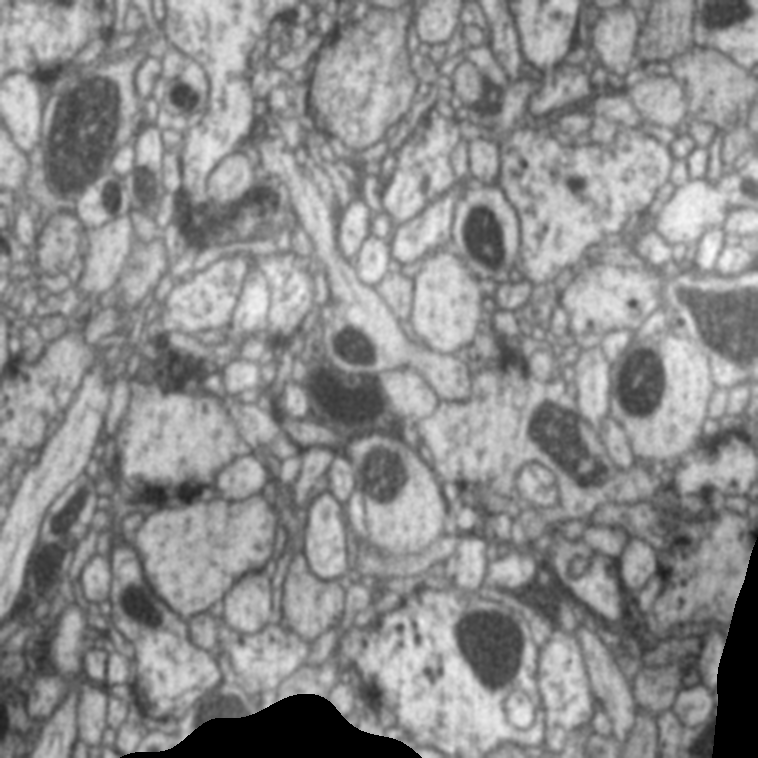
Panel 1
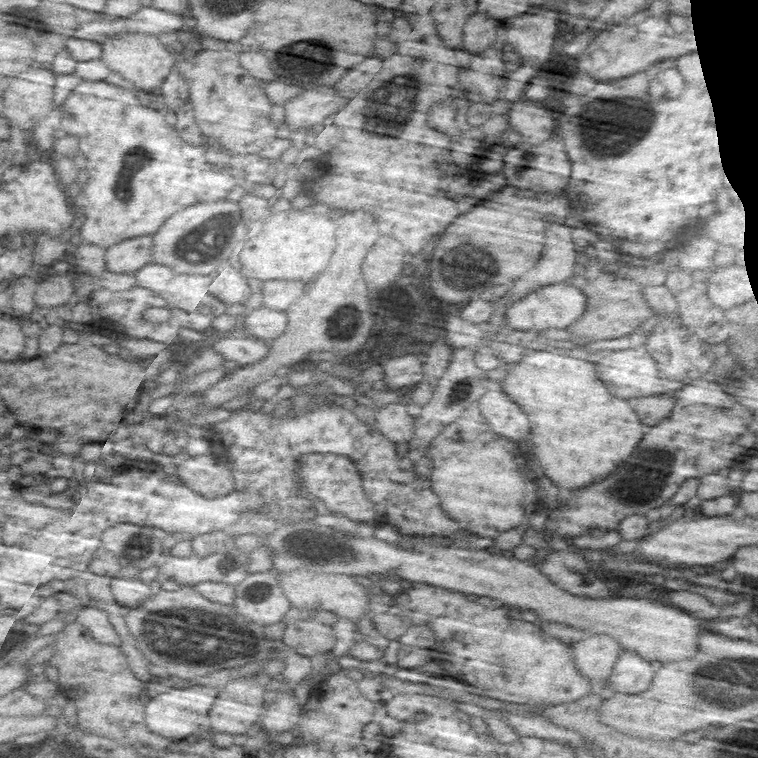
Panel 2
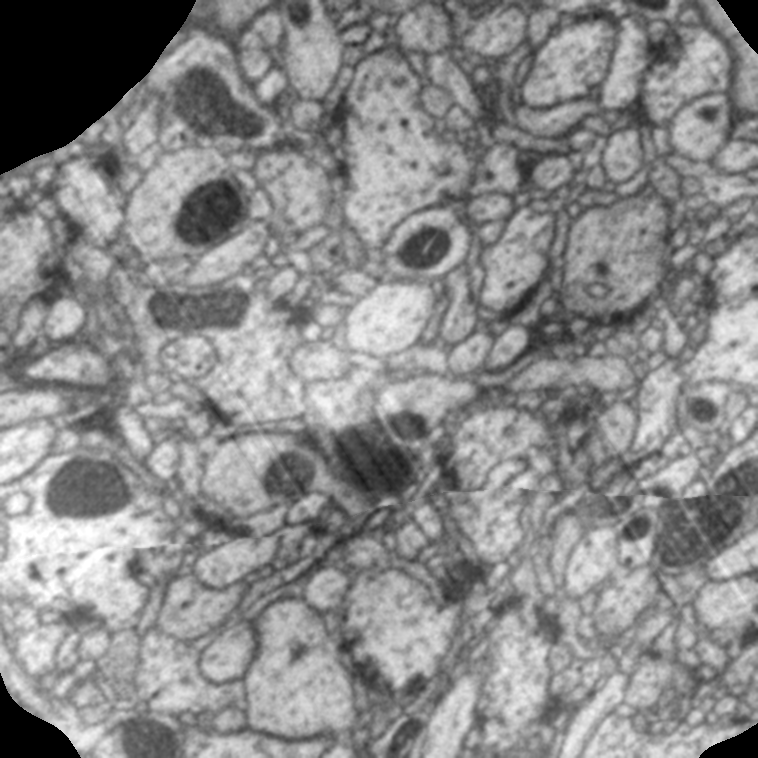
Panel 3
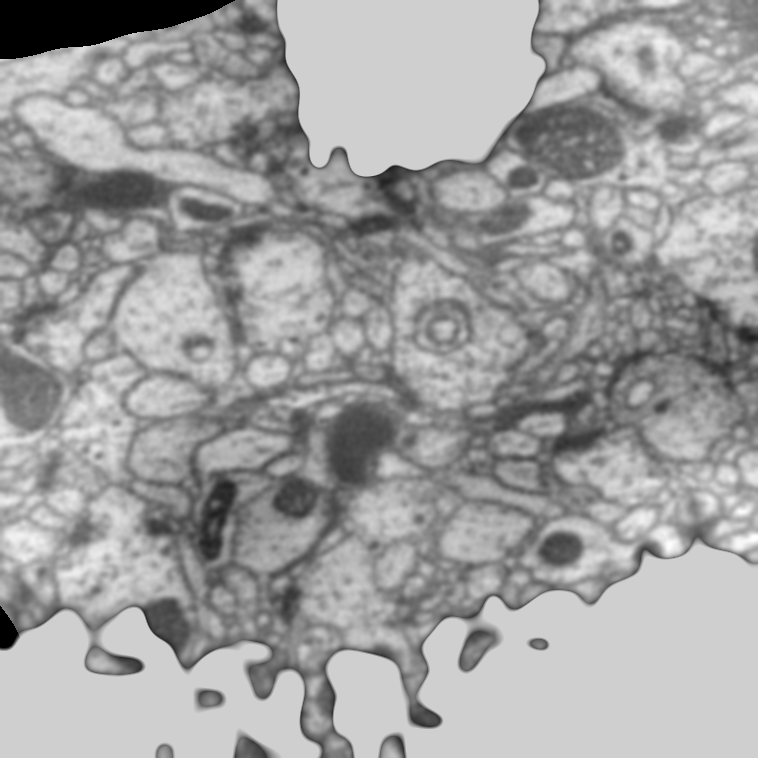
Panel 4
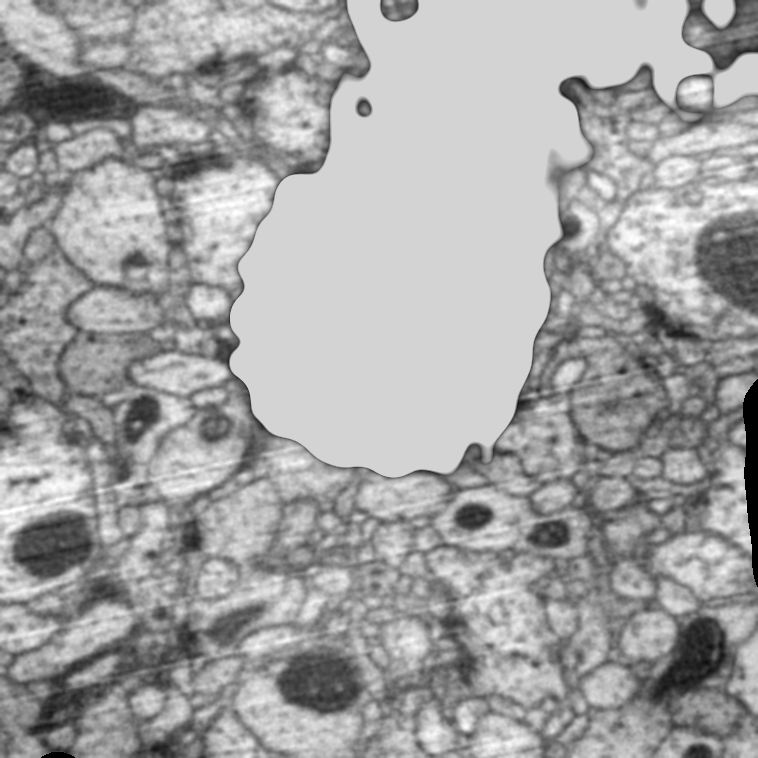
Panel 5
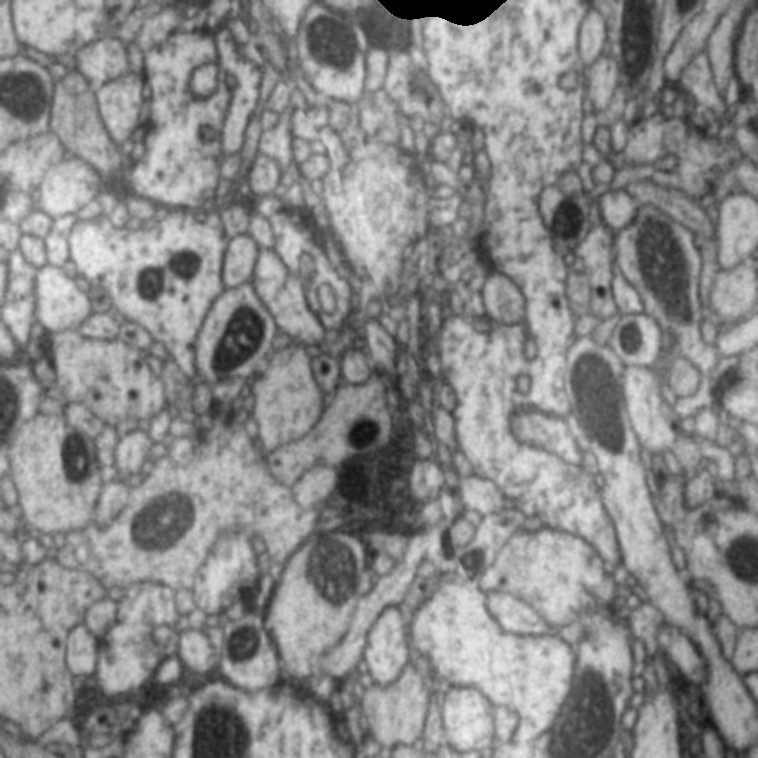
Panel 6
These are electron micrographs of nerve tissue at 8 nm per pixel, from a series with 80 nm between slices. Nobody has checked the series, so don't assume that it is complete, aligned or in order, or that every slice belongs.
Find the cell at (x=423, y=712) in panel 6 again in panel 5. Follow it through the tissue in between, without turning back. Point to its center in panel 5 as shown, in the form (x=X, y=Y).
(x=93, y=364)

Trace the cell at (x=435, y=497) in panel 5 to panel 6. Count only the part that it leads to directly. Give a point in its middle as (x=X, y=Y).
(x=286, y=401)

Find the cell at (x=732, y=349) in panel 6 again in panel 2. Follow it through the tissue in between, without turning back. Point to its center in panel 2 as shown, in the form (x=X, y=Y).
(x=282, y=716)

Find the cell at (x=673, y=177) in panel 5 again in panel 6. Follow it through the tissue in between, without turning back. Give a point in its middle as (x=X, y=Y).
(x=602, y=73)

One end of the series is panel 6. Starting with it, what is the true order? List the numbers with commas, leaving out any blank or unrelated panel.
6, 2, 1, 3, 4, 5

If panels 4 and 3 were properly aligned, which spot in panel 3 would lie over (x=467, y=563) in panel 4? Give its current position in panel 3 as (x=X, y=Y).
(x=357, y=305)

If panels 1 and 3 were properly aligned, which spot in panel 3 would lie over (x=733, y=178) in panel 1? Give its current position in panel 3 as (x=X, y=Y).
(x=319, y=16)

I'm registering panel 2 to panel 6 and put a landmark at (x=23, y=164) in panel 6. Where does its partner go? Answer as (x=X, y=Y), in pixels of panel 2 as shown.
(x=1, y=55)

